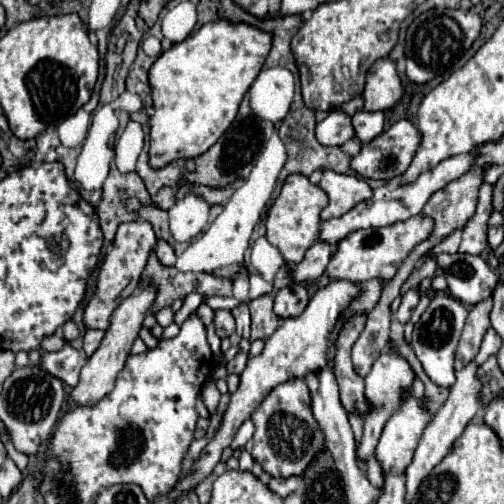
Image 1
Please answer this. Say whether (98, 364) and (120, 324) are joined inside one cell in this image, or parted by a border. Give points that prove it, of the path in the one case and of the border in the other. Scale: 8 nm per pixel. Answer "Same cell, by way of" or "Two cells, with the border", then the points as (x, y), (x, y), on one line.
Same cell, by way of (113, 346)

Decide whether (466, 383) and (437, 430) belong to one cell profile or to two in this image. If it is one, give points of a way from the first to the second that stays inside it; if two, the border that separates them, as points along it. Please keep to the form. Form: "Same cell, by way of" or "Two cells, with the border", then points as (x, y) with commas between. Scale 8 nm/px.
Same cell, by way of (441, 424)

